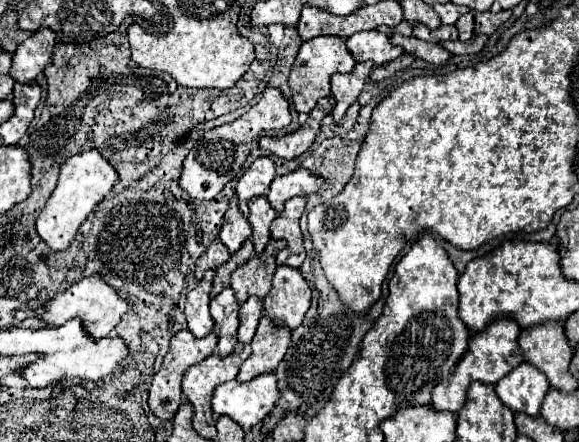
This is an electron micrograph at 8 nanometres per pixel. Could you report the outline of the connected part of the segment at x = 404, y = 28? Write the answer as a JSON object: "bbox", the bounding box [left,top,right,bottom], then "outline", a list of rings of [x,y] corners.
{"bbox":[377,21,413,35],"outline":[[[401,21],[397,27],[377,27],[379,31],[383,31],[383,33],[387,33],[387,35],[391,35],[391,33],[401,33],[401,35],[411,35],[413,33],[413,23],[409,23],[409,21]]]}

